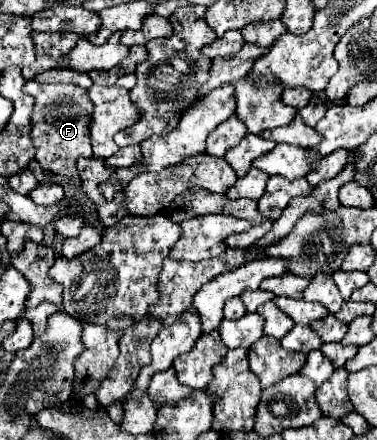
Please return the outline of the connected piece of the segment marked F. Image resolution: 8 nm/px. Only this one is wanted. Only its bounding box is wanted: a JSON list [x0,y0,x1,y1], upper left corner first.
[24,80,92,178]

